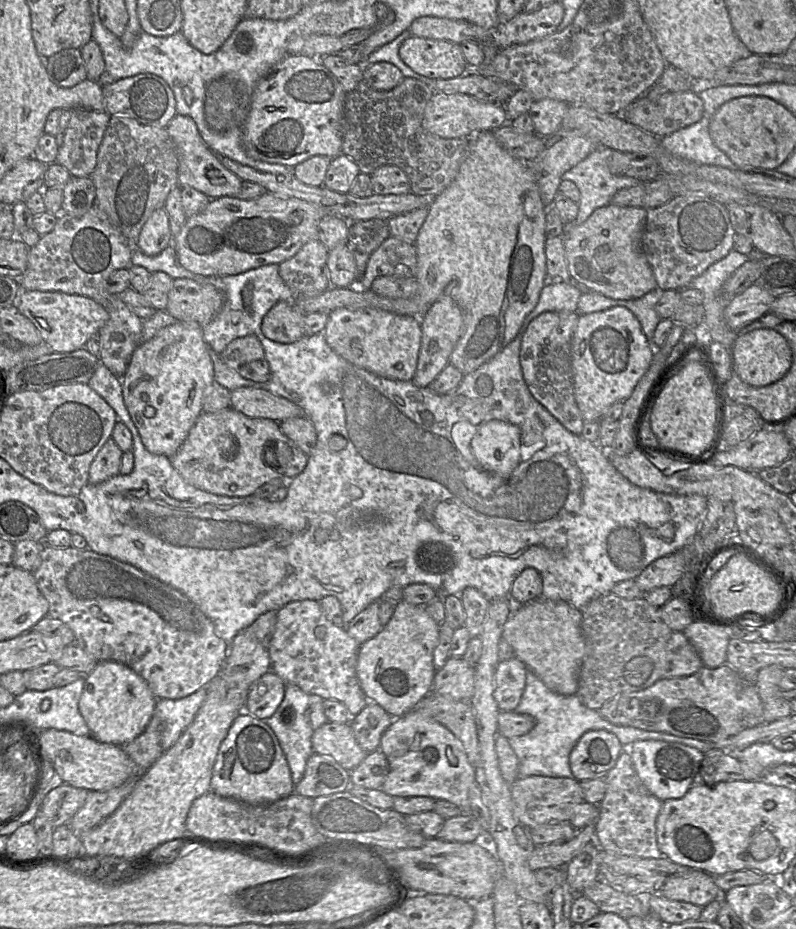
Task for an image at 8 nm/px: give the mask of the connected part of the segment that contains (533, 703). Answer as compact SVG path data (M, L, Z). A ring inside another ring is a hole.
M531 670L526 674L526 685L521 700L514 710L518 714L533 716L536 724L527 734L509 739L509 743L518 758L518 776L544 776L552 778L572 778L569 758L581 736L594 730L605 730L619 739L624 748L636 741L661 740L679 743L707 753L717 745L691 738L682 738L669 733L647 731L630 726L618 726L604 719L599 711L584 706L577 695L560 695L550 690Z

